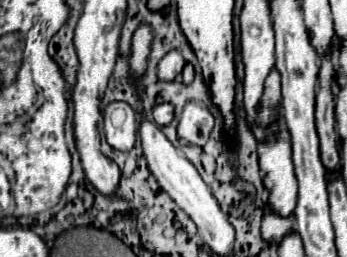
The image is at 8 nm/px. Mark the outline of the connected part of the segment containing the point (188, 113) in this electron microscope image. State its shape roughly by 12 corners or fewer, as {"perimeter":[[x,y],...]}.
{"perimeter":[[190,101],[182,111],[180,139],[206,145],[214,115]]}

